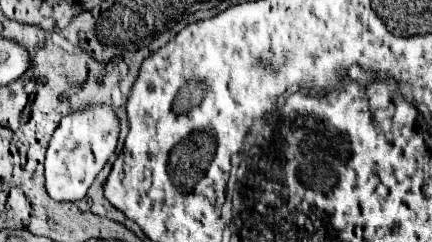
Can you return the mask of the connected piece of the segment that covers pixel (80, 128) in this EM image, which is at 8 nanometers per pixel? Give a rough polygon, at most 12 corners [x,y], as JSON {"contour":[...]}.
{"contour":[[108,106],[62,118],[46,190],[78,202],[116,150]]}

